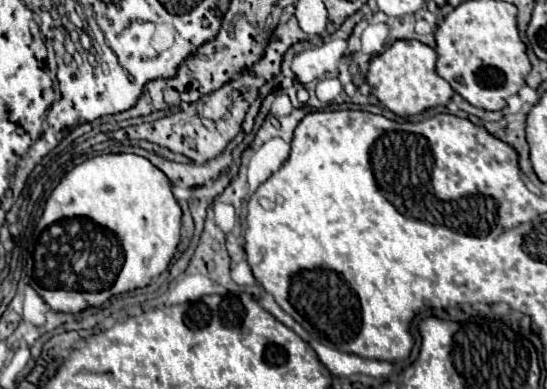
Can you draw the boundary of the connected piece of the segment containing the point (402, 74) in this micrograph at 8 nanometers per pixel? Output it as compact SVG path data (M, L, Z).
M398 39L386 51L370 57L366 81L370 83L372 95L398 117L416 115L426 109L446 105L454 93L452 87L436 73L436 51L416 39Z

